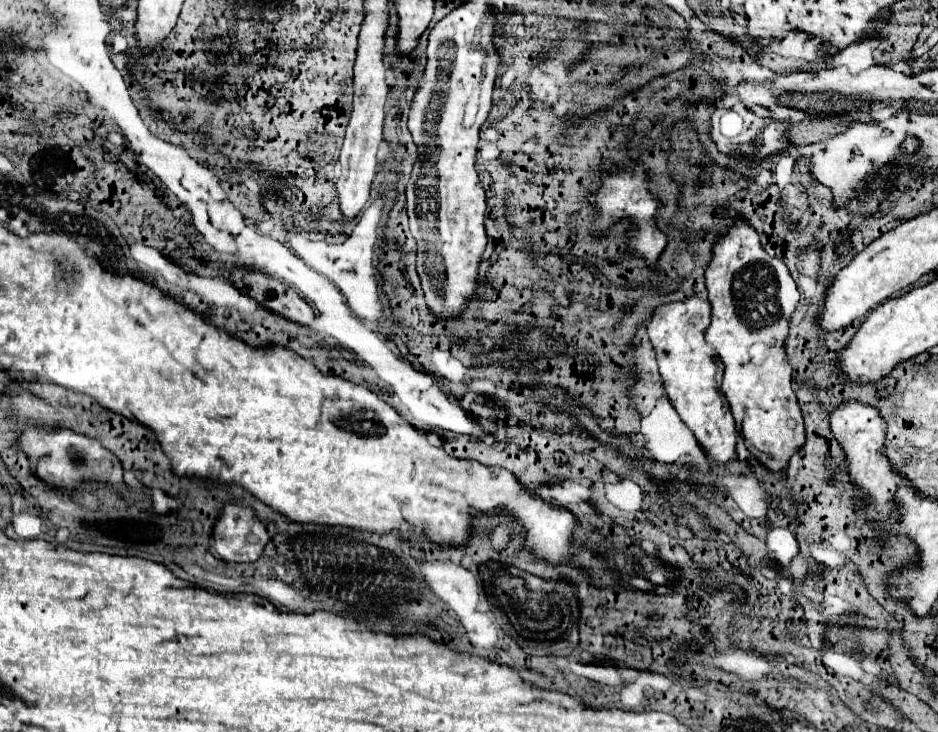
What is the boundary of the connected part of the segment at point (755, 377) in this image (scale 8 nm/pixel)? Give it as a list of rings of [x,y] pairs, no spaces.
[[[741,215],[733,219],[727,233],[719,235],[713,245],[711,261],[705,269],[705,285],[711,303],[711,323],[705,331],[705,341],[717,351],[725,365],[723,393],[729,401],[737,429],[743,435],[745,447],[771,471],[787,467],[789,457],[805,441],[803,417],[793,391],[793,369],[785,355],[785,339],[789,333],[789,319],[799,305],[797,285],[781,259],[771,259],[759,241],[755,227]]]

